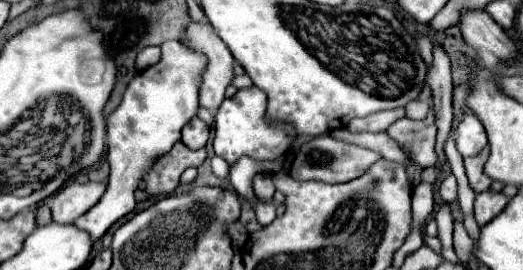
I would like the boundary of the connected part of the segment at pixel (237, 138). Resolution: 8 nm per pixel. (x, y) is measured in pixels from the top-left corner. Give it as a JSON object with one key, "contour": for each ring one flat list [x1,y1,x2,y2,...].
{"contour":[[258,87,244,89,236,97,226,99,216,113,216,129,214,129,216,155,228,161,230,165,238,161,242,155,260,161,274,161,280,155,284,155,294,141,294,131,290,125,284,123,278,123,274,127,268,125,264,113,266,113,266,93,260,91]]}

